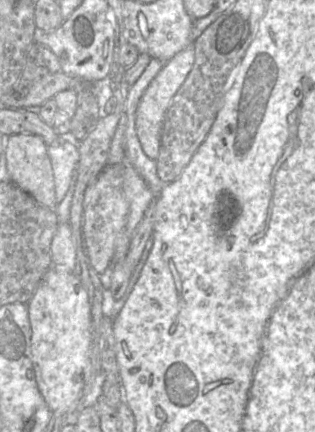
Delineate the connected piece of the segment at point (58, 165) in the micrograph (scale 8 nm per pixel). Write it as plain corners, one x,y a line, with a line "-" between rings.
63,137
58,144
47,147
54,175
55,201
59,204
65,197
79,161
78,144

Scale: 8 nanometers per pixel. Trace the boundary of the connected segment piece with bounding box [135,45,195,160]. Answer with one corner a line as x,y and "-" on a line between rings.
191,45
174,55
162,66
161,70
150,82
139,101
135,119
136,134
144,153
152,160
156,160
159,155
162,127
166,112
173,97
191,71
194,61
194,45

